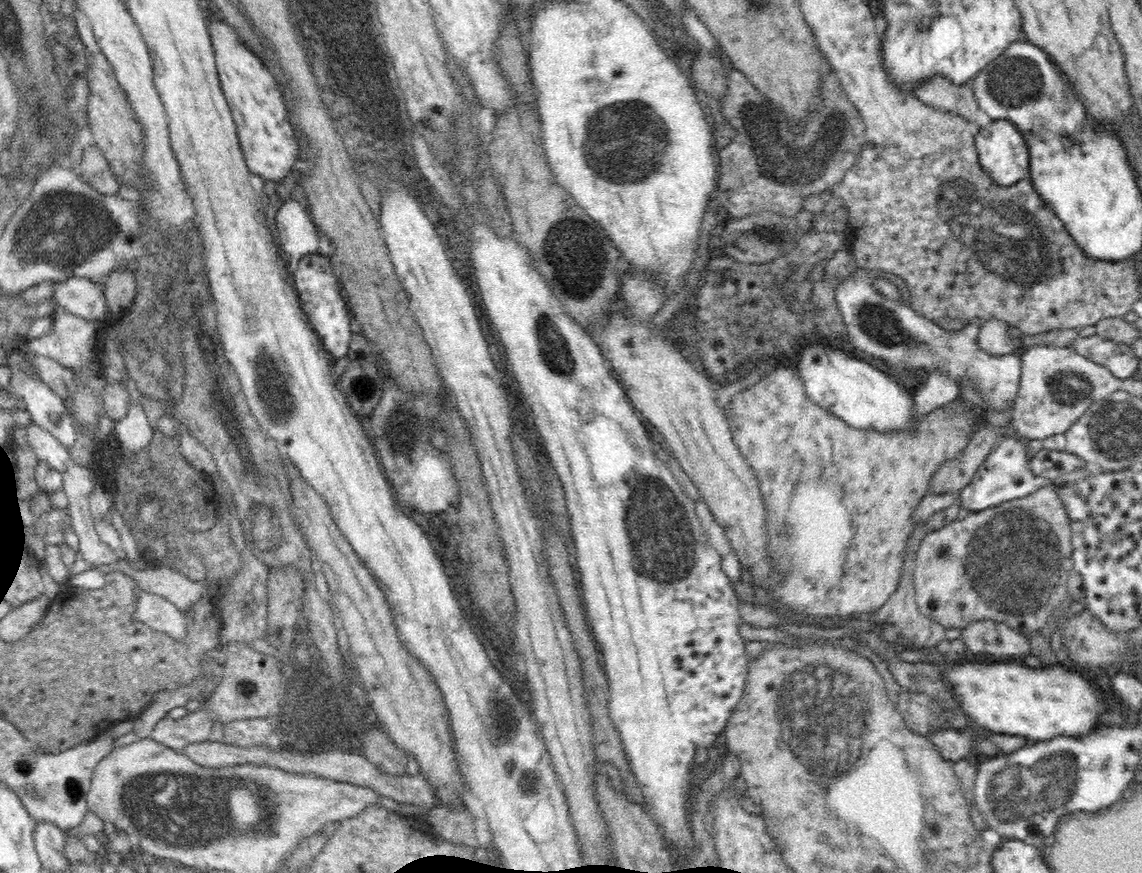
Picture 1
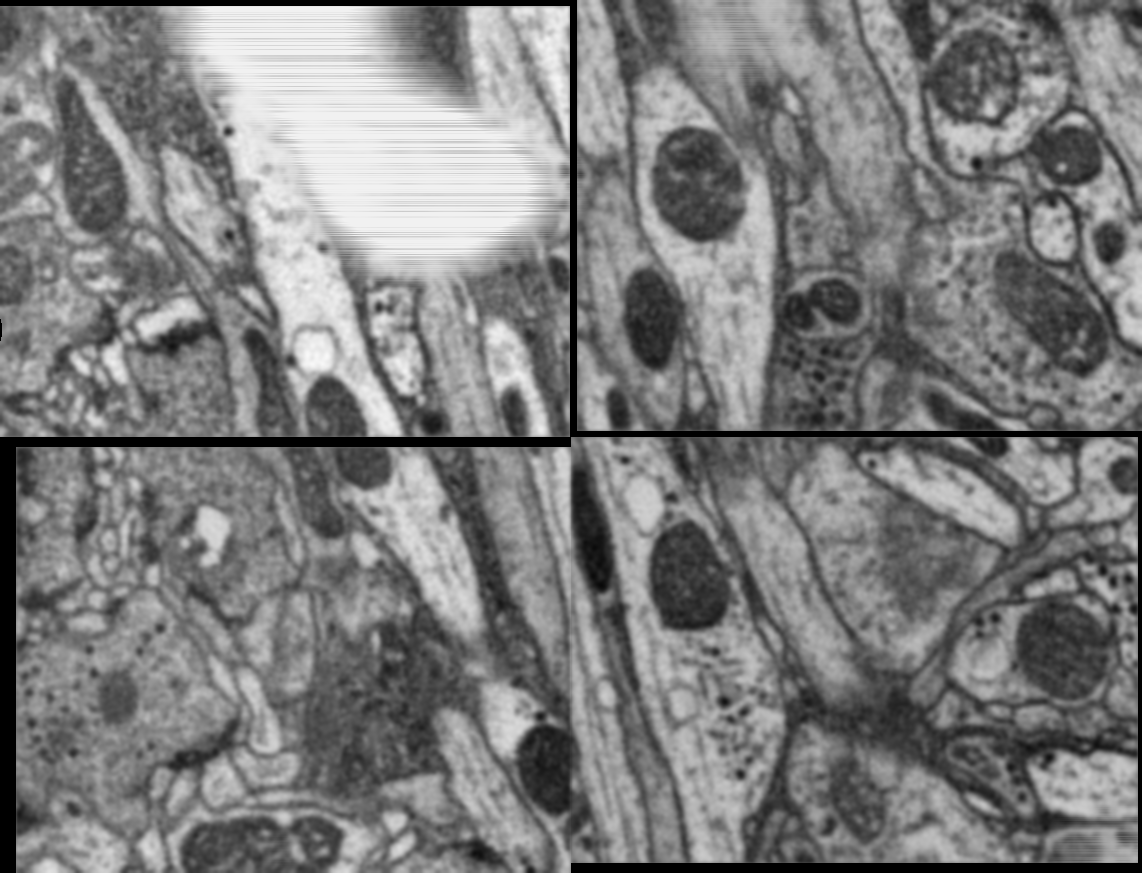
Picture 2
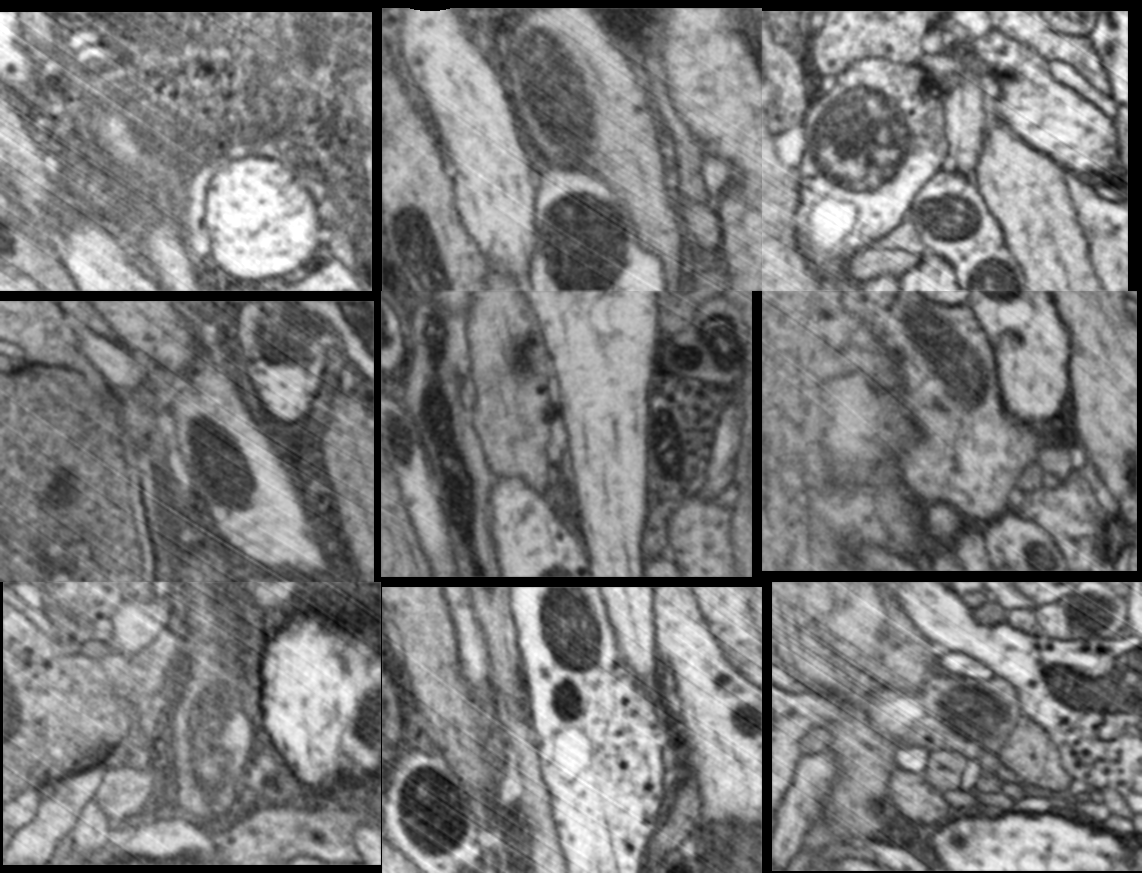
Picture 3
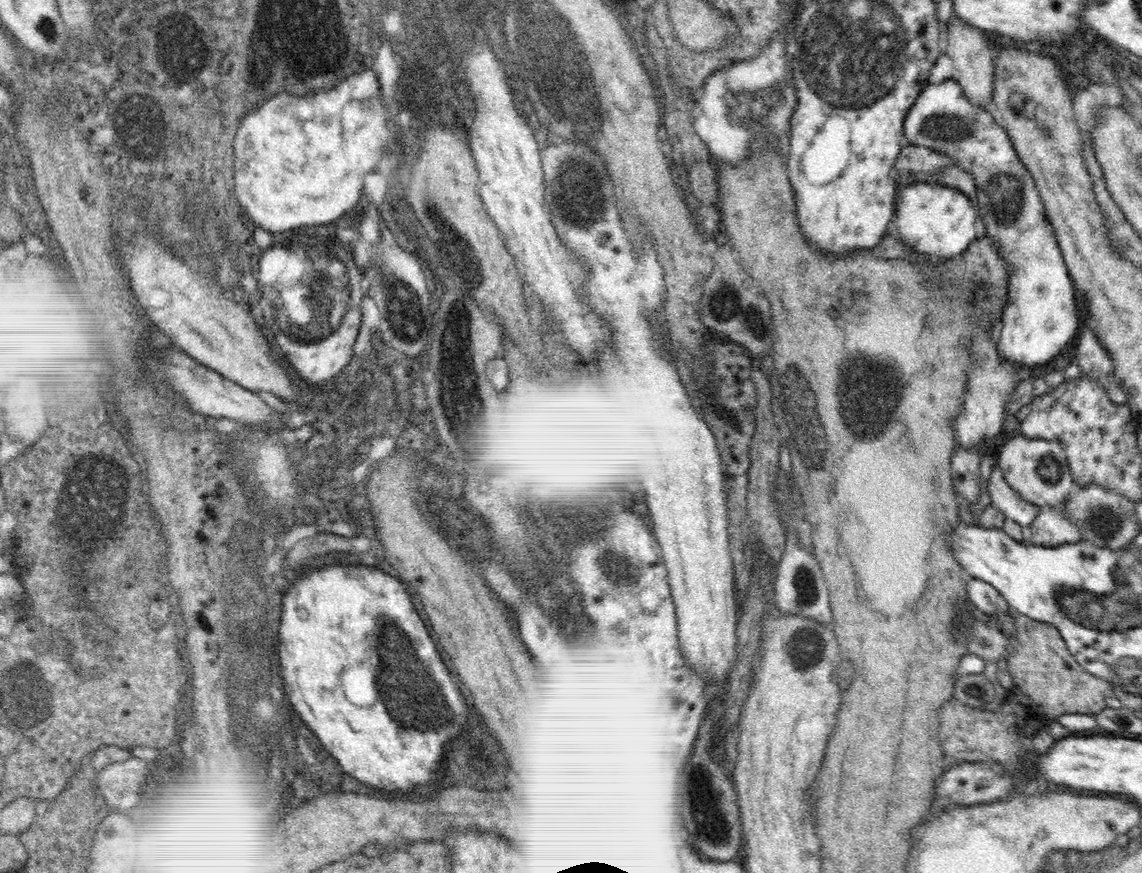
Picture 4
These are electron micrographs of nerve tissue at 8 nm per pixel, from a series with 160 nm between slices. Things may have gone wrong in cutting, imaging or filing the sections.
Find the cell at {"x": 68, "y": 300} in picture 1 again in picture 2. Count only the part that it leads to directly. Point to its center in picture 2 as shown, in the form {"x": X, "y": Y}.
{"x": 174, "y": 312}

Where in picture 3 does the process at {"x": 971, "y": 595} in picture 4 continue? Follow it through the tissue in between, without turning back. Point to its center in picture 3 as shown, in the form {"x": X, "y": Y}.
{"x": 960, "y": 663}

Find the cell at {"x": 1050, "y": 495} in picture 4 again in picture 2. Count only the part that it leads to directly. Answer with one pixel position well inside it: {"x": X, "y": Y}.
{"x": 1112, "y": 476}

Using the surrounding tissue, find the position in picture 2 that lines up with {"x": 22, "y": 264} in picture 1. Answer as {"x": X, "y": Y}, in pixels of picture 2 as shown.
{"x": 79, "y": 294}

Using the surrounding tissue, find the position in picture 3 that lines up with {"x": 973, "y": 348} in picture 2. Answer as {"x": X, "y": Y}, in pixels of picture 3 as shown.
{"x": 856, "y": 379}

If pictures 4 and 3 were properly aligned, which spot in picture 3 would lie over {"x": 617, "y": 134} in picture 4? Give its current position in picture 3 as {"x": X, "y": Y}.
{"x": 632, "y": 194}

